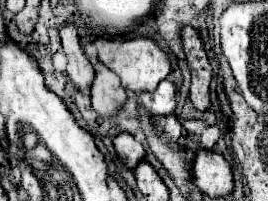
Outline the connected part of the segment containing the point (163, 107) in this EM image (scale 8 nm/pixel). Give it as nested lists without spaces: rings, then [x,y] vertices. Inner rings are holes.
[[[163,80],[153,92],[139,92],[137,104],[141,104],[151,116],[167,116],[175,110],[175,86],[171,80]]]

